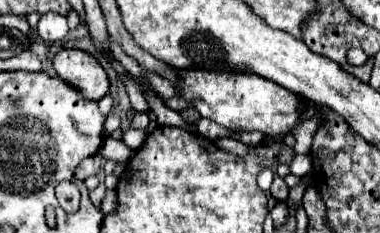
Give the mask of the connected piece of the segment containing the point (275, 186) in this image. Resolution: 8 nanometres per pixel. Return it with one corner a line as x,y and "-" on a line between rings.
275,176
275,180
273,180
269,192
271,192
271,196
273,196
277,202
285,202
285,200
287,200
287,194
289,194
289,186
285,184
283,178

